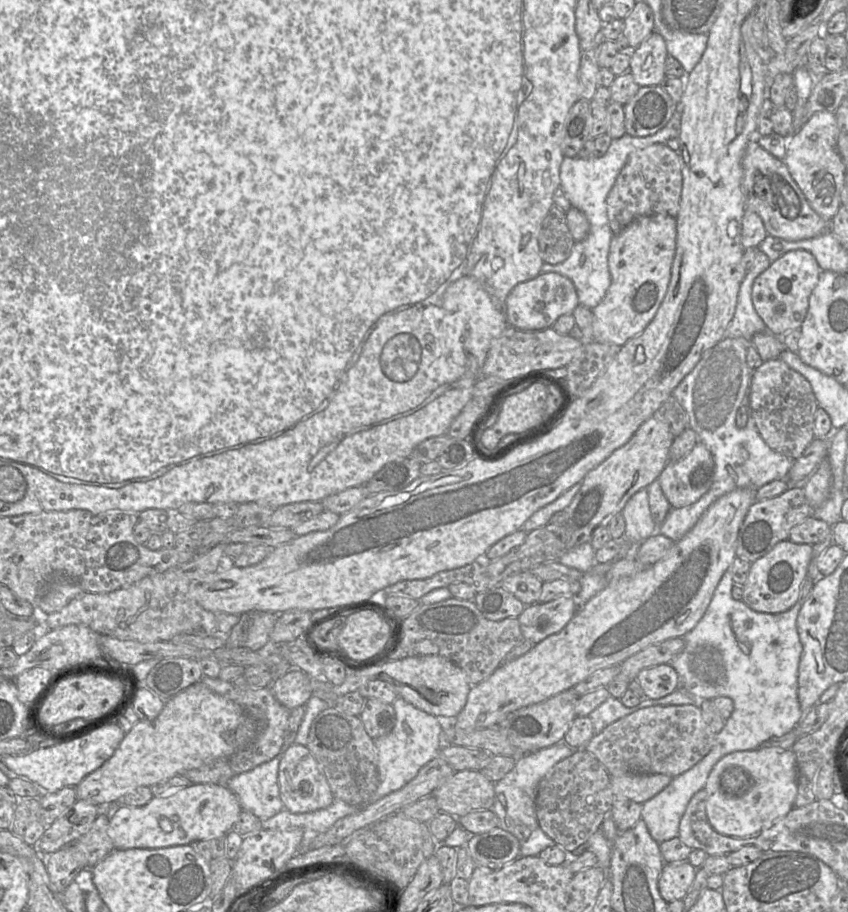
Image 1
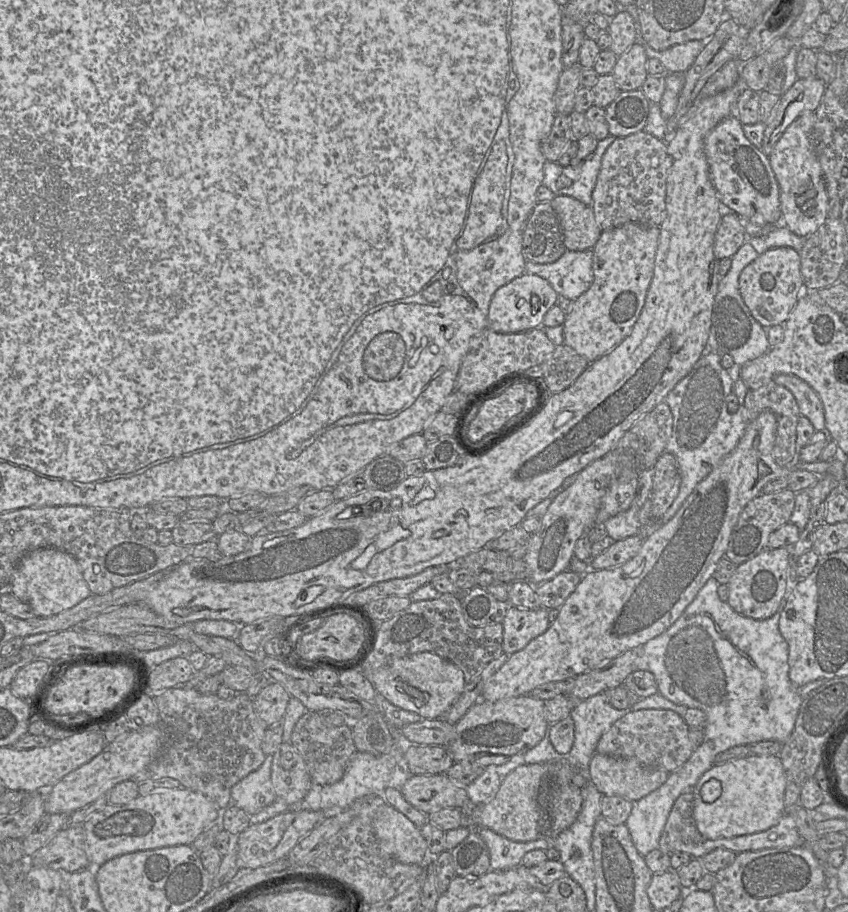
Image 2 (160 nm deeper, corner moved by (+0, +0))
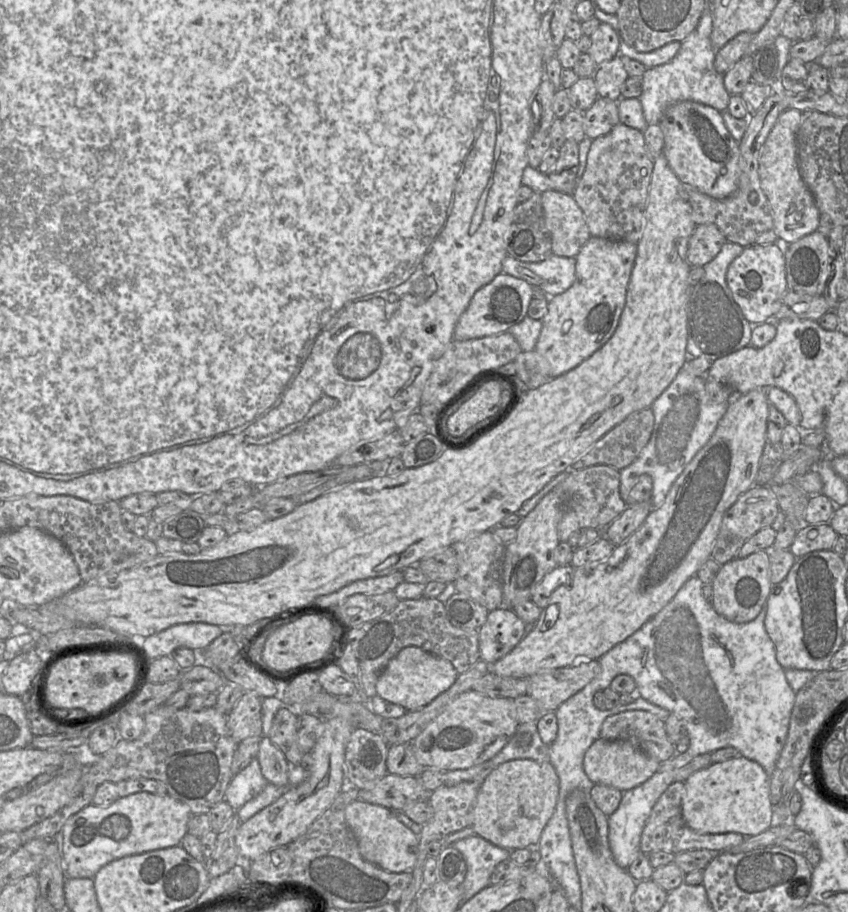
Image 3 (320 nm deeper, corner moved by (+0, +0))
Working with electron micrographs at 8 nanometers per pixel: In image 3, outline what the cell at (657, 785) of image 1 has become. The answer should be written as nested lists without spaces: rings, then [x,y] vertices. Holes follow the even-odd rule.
[[[600,737],[586,751],[583,767],[588,778],[594,784],[607,785],[626,791],[652,777],[658,771],[660,763],[630,741],[607,740]]]

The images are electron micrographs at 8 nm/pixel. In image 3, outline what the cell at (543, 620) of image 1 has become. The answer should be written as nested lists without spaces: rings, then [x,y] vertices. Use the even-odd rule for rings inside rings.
[[[509,606],[490,611],[479,631],[480,660],[489,665],[508,654],[525,636],[527,624]]]

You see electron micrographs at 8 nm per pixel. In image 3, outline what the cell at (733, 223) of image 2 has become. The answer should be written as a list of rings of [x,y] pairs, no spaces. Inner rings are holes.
[[[715,224],[696,226],[689,238],[687,262],[691,267],[703,267],[717,256],[726,242]]]

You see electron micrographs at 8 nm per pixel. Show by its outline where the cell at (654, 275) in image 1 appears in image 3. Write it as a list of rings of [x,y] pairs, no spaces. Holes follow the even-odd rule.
[[[591,236],[589,240],[586,242],[586,244],[581,248],[580,252],[575,257],[576,277],[575,277],[574,283],[569,289],[567,289],[562,294],[549,297],[547,314],[543,317],[543,319],[541,319],[542,329],[541,329],[541,332],[540,332],[540,335],[539,335],[539,338],[537,340],[534,350],[538,352],[541,356],[543,356],[548,362],[550,378],[558,377],[568,372],[569,370],[577,367],[585,359],[590,357],[595,351],[601,348],[614,334],[619,324],[624,307],[625,307],[627,289],[628,289],[632,271],[635,265],[636,256],[637,256],[637,243],[618,241],[618,240],[595,237],[595,236],[594,237]]]

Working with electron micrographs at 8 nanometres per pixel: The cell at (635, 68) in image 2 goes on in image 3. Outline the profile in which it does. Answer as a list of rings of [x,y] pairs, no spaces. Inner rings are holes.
[[[619,55],[598,66],[592,77],[595,80],[599,98],[613,101],[622,99],[621,88],[629,77],[622,56]]]

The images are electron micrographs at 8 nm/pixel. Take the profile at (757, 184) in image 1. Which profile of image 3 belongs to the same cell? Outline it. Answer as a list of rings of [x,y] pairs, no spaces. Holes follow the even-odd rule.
[[[682,101],[668,107],[658,124],[664,134],[662,154],[686,187],[716,199],[736,192],[741,174],[739,143],[727,130],[720,111],[698,102]]]

